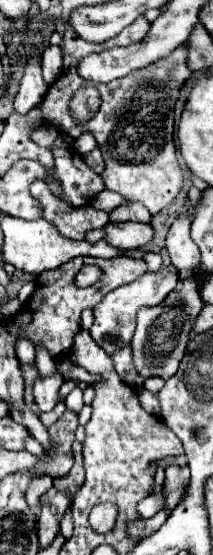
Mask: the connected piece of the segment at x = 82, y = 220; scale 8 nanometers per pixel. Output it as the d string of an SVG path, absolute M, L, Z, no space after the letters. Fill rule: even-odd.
M40 179L30 185L30 193L36 197L36 201L40 201L42 217L56 225L60 235L72 241L82 241L88 231L101 229L109 221L107 213L95 209L91 204L74 208L58 199L46 199L46 183Z

